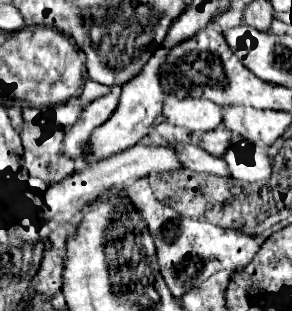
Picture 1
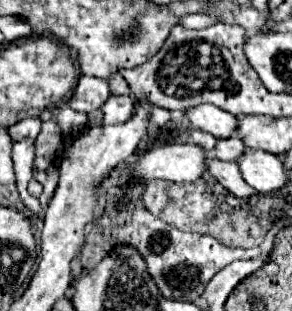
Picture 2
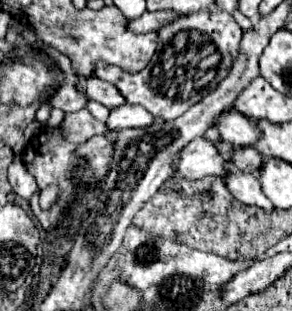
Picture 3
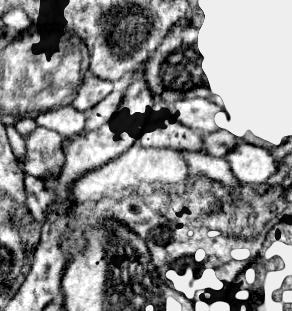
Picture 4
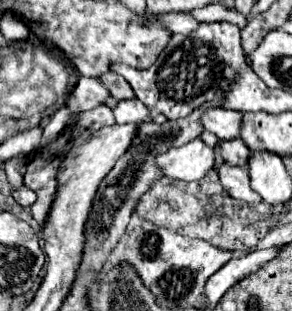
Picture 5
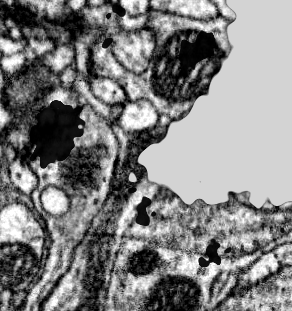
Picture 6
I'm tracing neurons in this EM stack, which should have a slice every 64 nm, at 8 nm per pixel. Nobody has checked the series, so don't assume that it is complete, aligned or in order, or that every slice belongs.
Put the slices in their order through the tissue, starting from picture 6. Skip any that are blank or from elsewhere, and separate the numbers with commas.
6, 3, 5, 2, 4, 1

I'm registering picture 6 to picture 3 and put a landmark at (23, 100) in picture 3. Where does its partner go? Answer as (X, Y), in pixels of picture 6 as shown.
(28, 103)

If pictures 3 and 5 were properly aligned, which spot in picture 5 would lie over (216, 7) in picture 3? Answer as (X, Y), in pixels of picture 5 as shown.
(216, 15)

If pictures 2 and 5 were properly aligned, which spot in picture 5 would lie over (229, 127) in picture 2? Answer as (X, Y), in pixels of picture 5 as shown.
(228, 123)

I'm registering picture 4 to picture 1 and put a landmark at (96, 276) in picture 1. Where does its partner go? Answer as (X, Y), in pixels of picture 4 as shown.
(93, 272)

